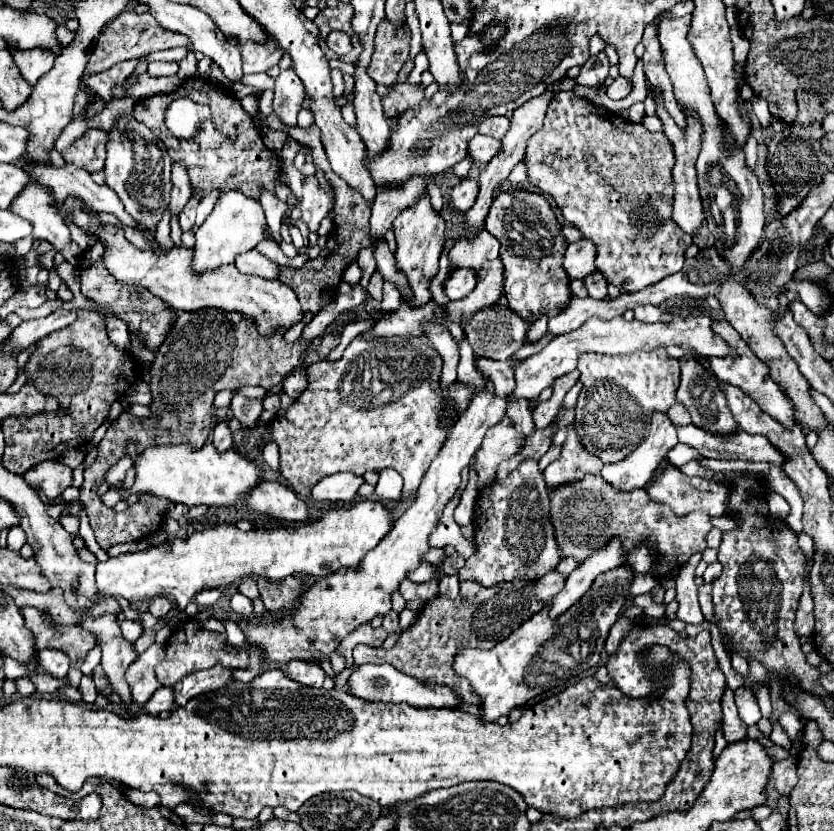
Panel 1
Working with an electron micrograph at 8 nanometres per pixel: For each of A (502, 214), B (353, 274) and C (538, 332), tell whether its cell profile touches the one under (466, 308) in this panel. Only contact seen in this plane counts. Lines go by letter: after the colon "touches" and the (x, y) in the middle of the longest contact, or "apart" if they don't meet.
A: touches (503, 275)
B: apart
C: apart

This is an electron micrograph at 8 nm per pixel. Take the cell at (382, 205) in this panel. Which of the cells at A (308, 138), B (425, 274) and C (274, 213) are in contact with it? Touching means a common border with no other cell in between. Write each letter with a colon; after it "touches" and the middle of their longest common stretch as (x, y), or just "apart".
A: touches (369, 219)
B: touches (406, 209)
C: apart

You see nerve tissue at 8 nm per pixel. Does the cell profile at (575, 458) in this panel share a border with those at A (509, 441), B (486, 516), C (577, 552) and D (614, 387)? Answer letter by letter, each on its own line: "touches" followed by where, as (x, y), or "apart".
A: apart
B: touches (545, 482)
C: touches (575, 481)
D: touches (584, 448)

